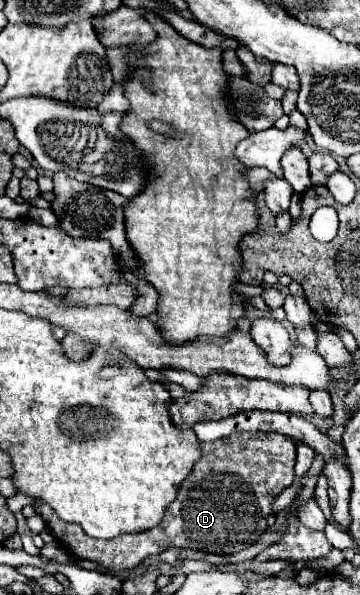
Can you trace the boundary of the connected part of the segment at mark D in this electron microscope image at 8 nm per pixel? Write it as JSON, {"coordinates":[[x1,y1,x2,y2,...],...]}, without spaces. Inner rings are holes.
{"coordinates":[[239,432,239,436,225,436,209,444,201,444,203,456,199,462,195,462,191,476,183,480,183,486,177,492,175,502,165,510,165,516,157,528,151,528,147,532,139,534,123,534,111,540,91,538,87,536,79,524,71,524,55,516,55,510,47,504,39,504,35,510,43,516,47,530,55,536,55,540,73,556,79,560,93,560,103,564,109,570,131,570,141,560,155,552,163,552,167,548,193,548,203,550,211,554,235,554,259,540,259,536,267,530,267,516,273,514,273,500,293,484,295,478,295,442,289,436,269,434,269,432]]}

